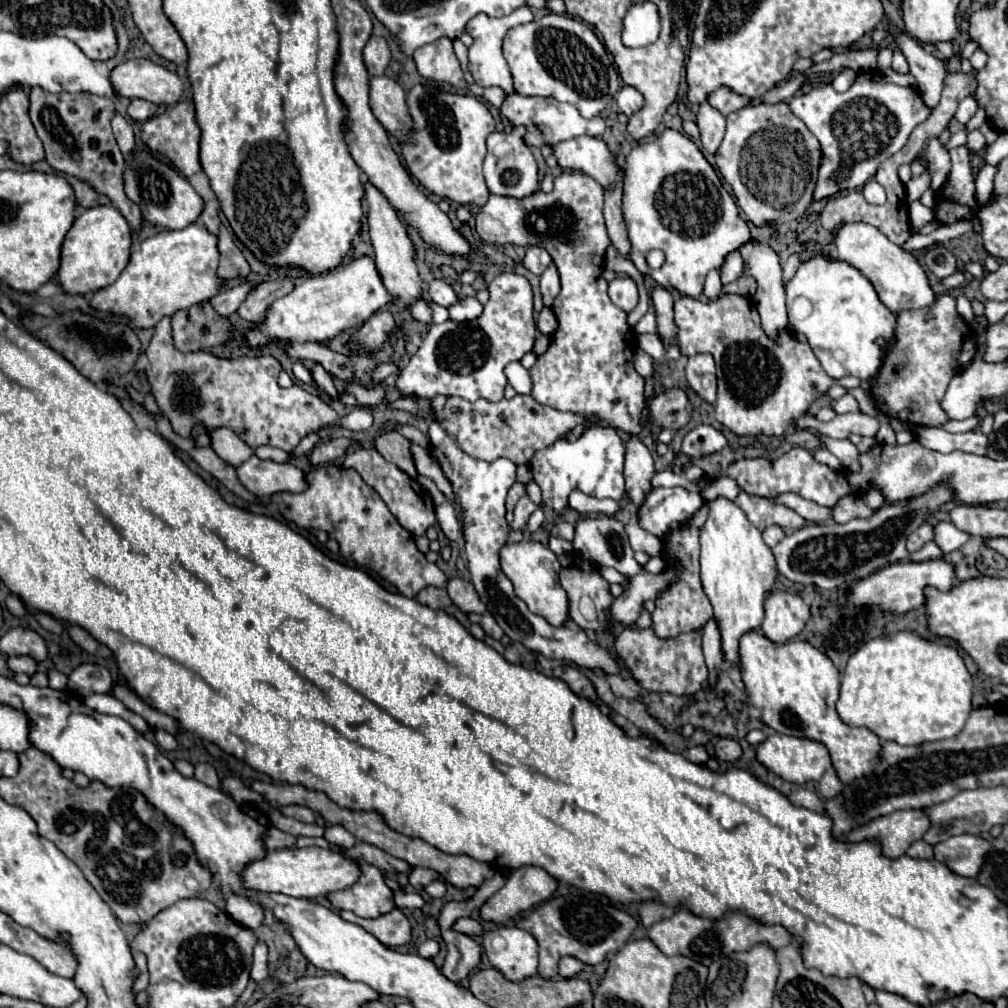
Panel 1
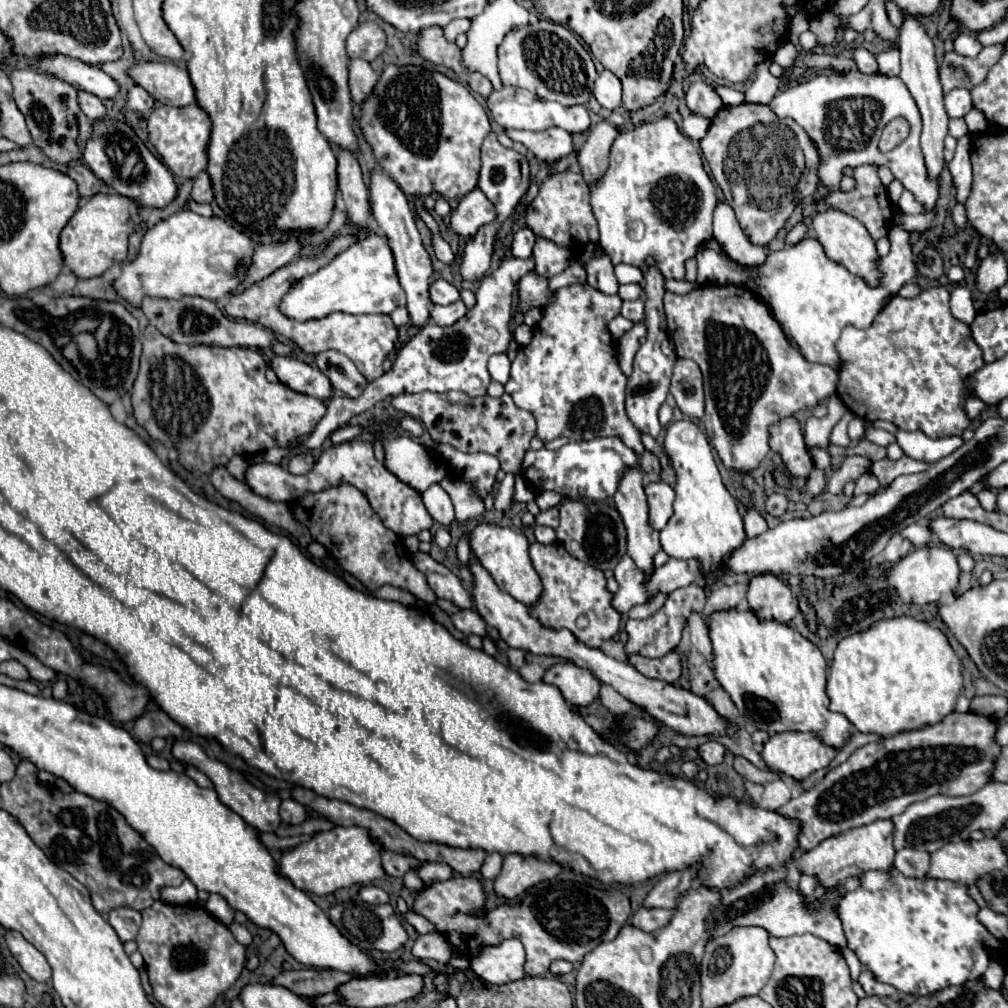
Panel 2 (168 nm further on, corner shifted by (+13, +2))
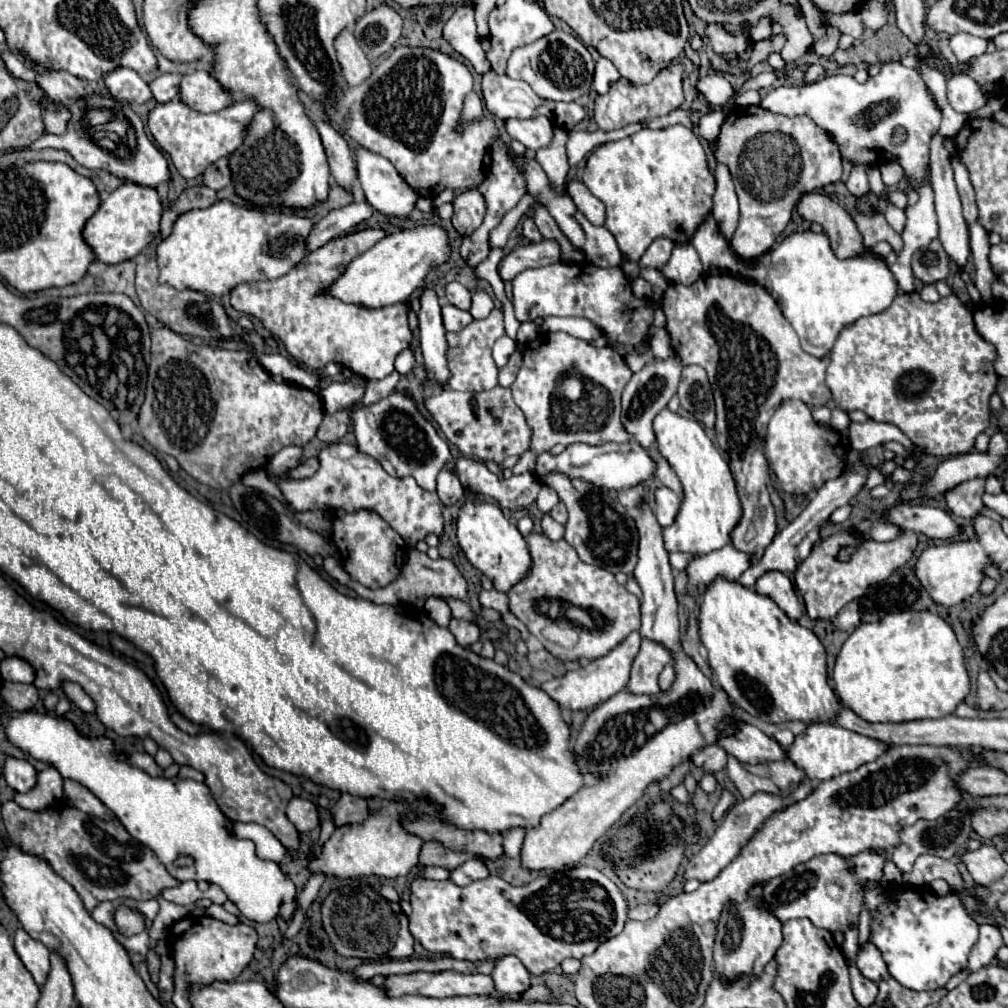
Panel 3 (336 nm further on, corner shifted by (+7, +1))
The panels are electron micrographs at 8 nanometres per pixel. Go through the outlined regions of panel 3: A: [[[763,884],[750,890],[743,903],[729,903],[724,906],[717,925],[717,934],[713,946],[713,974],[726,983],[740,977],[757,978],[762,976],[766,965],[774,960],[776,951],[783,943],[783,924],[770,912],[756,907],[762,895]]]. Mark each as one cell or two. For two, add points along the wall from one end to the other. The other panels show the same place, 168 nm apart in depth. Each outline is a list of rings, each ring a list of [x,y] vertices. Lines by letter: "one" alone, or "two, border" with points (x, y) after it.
A: one

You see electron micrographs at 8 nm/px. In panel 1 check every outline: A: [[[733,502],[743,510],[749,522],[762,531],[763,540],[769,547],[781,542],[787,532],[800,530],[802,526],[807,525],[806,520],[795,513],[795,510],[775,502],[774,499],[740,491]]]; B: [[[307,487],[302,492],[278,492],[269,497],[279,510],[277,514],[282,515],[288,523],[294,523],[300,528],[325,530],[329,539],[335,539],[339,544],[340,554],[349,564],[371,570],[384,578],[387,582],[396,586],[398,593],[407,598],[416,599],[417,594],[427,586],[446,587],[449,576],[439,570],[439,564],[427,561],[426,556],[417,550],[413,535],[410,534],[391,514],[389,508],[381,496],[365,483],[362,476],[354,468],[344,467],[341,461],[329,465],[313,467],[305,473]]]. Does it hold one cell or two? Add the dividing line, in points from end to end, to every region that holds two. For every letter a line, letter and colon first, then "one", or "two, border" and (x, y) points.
A: two, border (762, 531), (773, 524), (780, 525), (787, 531)
B: one

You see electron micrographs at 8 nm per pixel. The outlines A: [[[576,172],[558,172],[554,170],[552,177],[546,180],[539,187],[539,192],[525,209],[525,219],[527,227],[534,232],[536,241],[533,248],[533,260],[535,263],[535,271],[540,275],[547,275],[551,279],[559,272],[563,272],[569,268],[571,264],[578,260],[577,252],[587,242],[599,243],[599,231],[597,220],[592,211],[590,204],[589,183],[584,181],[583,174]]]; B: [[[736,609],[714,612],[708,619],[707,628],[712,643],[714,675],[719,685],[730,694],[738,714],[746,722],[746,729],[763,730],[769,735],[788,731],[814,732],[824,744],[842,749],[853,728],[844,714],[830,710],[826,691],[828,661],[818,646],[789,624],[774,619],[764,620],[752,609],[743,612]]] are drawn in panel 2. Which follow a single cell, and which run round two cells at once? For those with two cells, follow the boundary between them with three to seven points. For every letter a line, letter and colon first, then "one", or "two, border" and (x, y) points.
A: two, border (536, 236), (540, 235), (559, 245), (567, 246), (576, 252)
B: one

